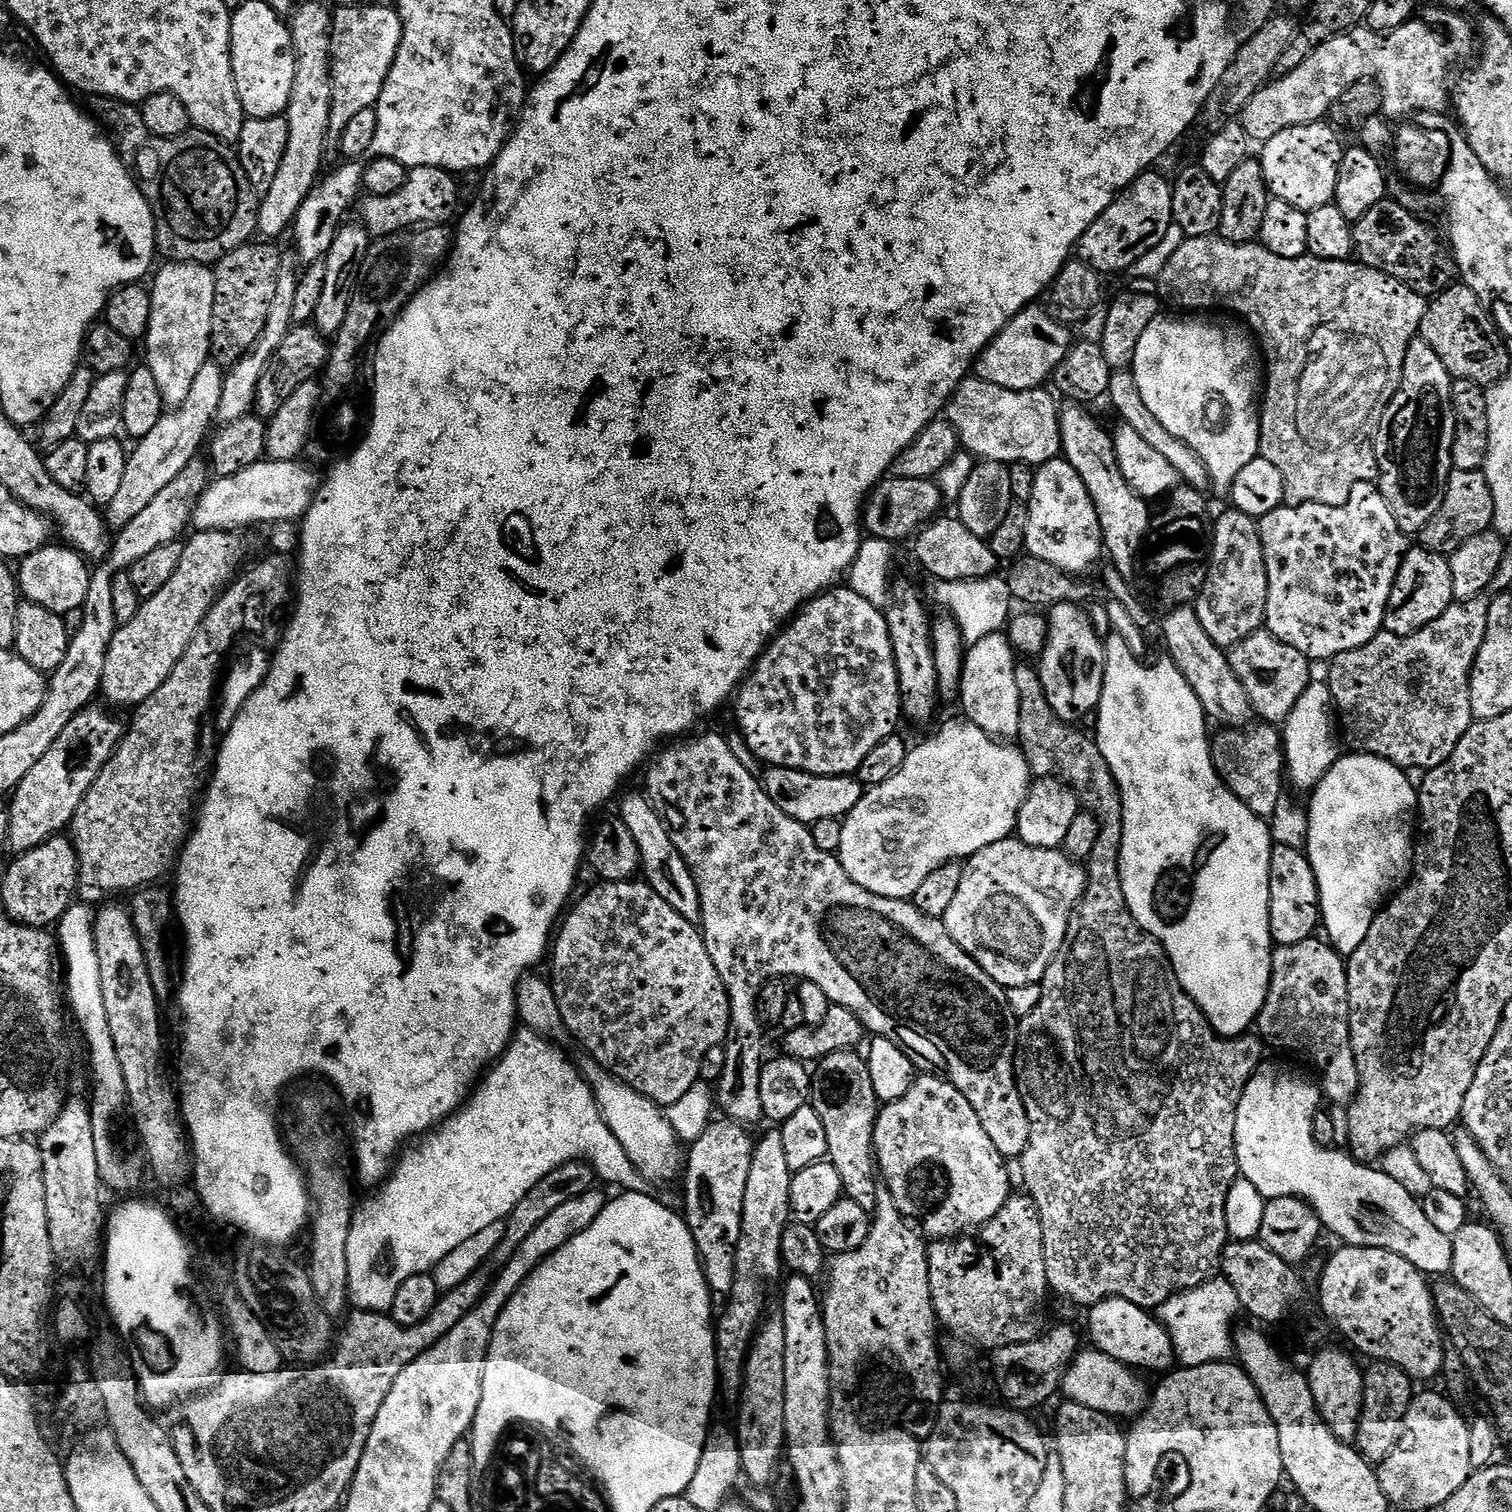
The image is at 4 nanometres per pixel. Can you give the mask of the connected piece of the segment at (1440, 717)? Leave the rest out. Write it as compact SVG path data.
M1484 598L1454 602L1436 621L1430 622L1425 628L1418 629L1417 632L1411 633L1409 636L1399 636L1396 633L1381 630L1366 646L1332 657L1330 661L1332 673L1326 677L1326 683L1332 689L1332 699L1335 707L1338 709L1339 715L1340 712L1344 715L1344 728L1352 735L1352 740L1356 743L1355 747L1357 749L1371 752L1373 756L1384 756L1387 760L1394 761L1405 770L1413 770L1412 768L1431 770L1450 758L1454 746L1458 746L1458 742L1464 737L1466 730L1473 727L1474 724L1474 709L1472 707L1474 669L1488 629L1488 606L1489 601L1484 600Z

